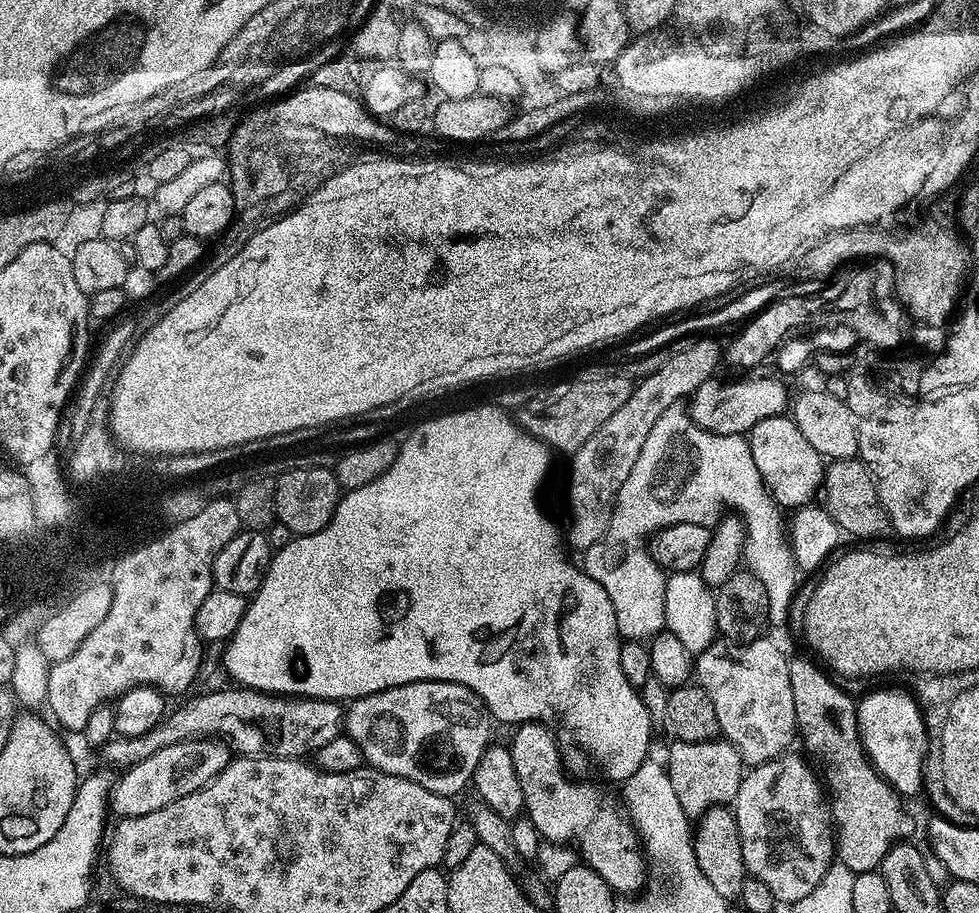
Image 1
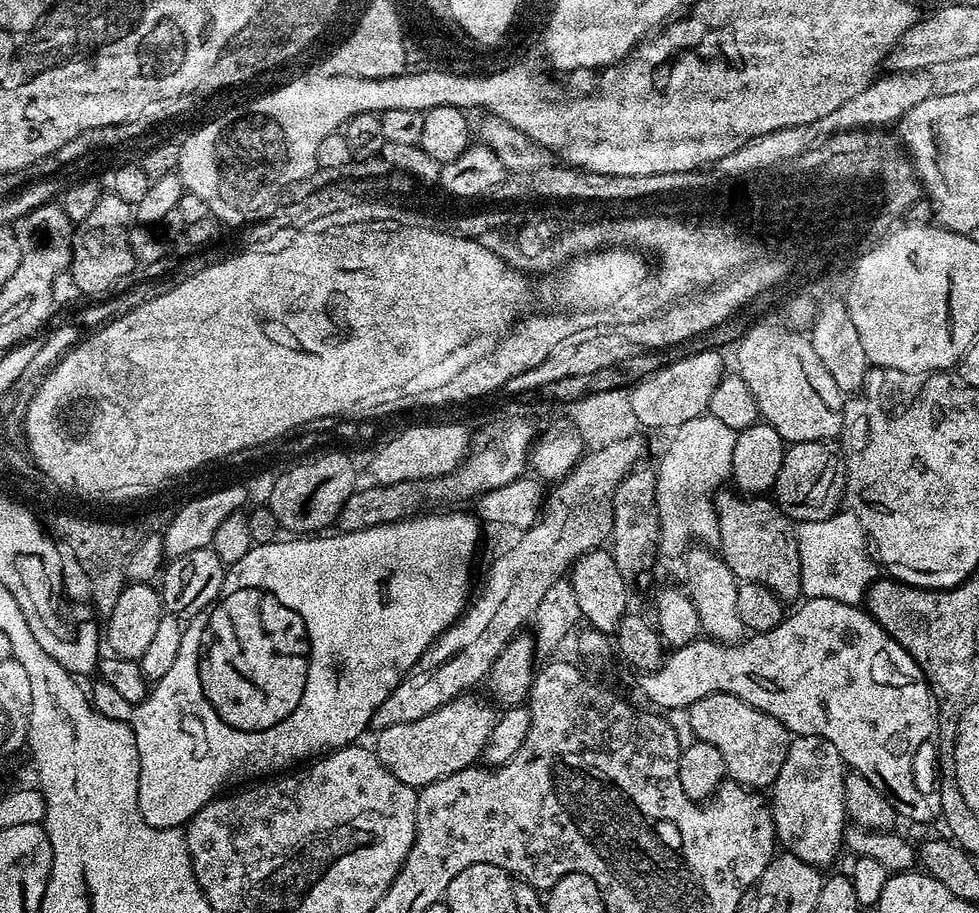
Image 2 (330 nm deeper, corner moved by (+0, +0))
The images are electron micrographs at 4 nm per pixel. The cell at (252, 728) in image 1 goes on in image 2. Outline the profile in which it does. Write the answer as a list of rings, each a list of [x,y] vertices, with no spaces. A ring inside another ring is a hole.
[[[637,434],[611,442],[602,449],[585,451],[568,475],[547,493],[546,507],[534,526],[523,529],[516,545],[492,564],[488,581],[480,597],[469,603],[459,620],[435,640],[418,658],[407,676],[374,710],[370,725],[373,733],[383,728],[418,722],[443,704],[463,696],[483,681],[492,663],[521,631],[524,623],[535,617],[546,590],[554,586],[571,569],[580,556],[597,551],[612,535],[612,500],[618,485],[644,457],[643,435]],[[520,628],[520,629],[519,629]]]

